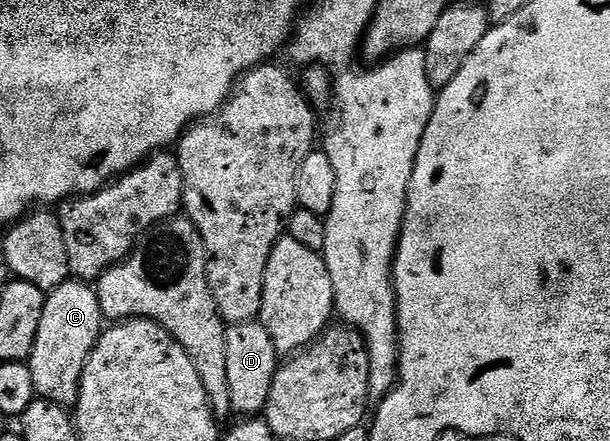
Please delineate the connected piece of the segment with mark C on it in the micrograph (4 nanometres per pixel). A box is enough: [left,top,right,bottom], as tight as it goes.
[27,280,106,407]

